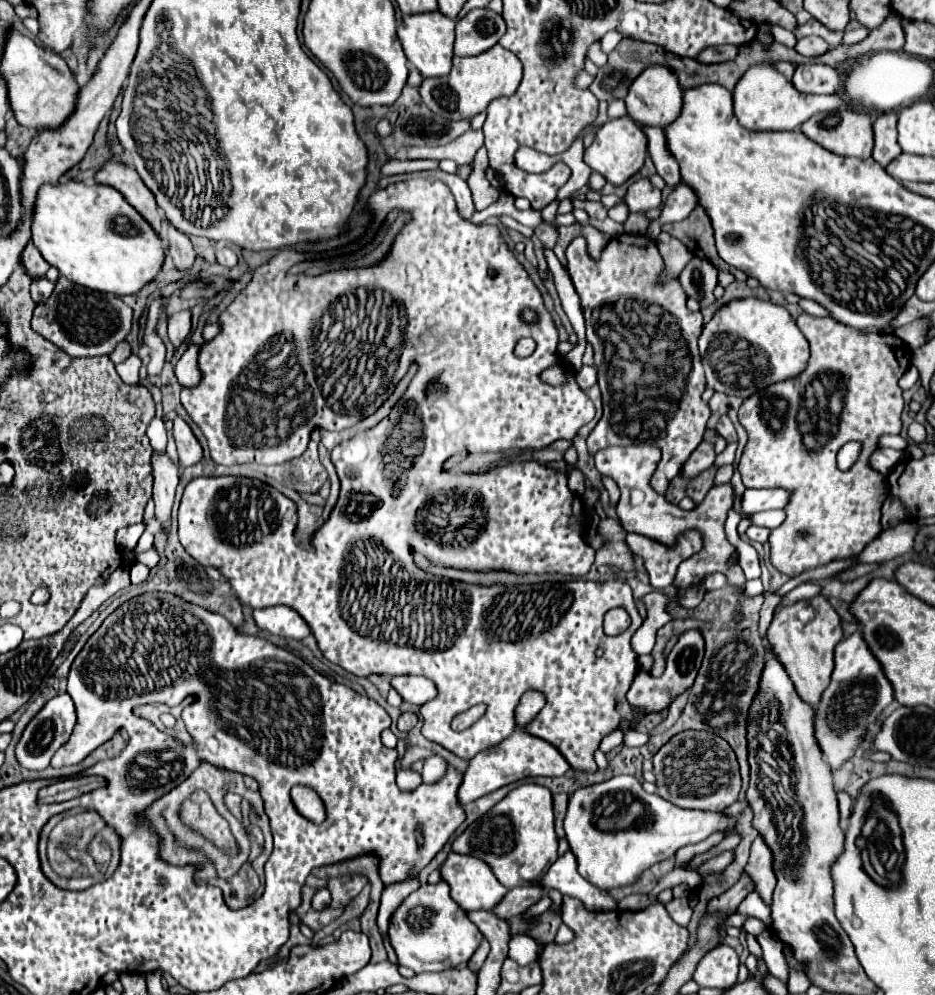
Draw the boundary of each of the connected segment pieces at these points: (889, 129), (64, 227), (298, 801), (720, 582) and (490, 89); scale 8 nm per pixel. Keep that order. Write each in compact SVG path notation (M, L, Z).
M890 111L880 115L874 121L874 161L878 161L882 167L888 165L890 161L894 161L902 149L898 145L898 137L896 137L896 121L898 121L898 113Z
M44 183L38 189L38 197L32 209L32 243L40 249L42 257L60 271L60 275L82 287L114 293L116 297L140 291L148 281L156 277L164 263L162 241L156 237L154 229L136 213L132 205L128 205L128 201L114 187L102 183Z
M296 785L290 791L290 797L292 797L292 803L294 803L296 811L304 819L308 819L308 821L312 821L316 825L320 825L324 821L324 817L326 817L324 805L322 805L322 799L316 795L316 791L312 791L308 787L302 787L302 785Z
M714 573L714 575L708 575L702 585L704 585L708 591L710 591L710 589L722 589L722 587L728 585L728 579L726 579L726 575L722 575L722 573Z
M500 45L474 55L474 57L454 57L450 75L438 79L424 79L420 85L420 95L424 105L450 121L472 119L474 115L488 109L496 97L510 97L516 93L522 81L522 63L514 57L512 51L506 51Z

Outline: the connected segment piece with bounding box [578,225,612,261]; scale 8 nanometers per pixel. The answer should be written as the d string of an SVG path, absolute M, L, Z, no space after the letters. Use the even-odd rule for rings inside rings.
M582 225L580 231L582 231L582 235L578 235L578 237L584 237L584 239L586 239L588 255L590 255L594 261L598 261L602 249L606 247L606 243L608 243L612 237L606 235L606 233L602 233L602 231L598 231L598 229L592 227L592 225Z

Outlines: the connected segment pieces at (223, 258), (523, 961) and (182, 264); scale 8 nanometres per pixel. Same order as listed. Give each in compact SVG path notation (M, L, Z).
M222 247L222 249L216 251L216 261L220 265L224 265L224 267L234 267L236 261L238 261L238 257L236 257L236 253L230 247Z
M518 933L510 941L508 957L512 961L516 961L520 967L526 967L538 959L538 951L540 949L538 949L538 943L534 937L530 937L528 933Z
M168 225L170 229L170 247L168 247L168 253L170 257L174 259L174 265L178 269L188 269L192 267L194 259L196 259L196 253L194 253L194 247L188 239L188 235L184 235L182 231L178 231L174 225Z

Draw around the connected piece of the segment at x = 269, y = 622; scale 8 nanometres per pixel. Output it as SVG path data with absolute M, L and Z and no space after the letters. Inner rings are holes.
M268 607L268 609L254 609L254 621L260 629L270 631L272 635L290 637L290 639L304 639L310 635L308 623L290 607Z

